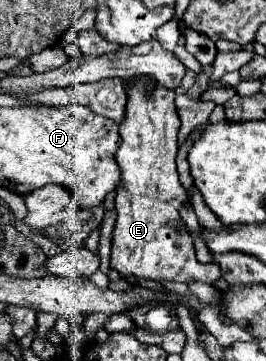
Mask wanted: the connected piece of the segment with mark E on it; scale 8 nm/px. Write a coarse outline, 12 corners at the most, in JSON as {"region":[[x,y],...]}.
{"region":[[130,85],[110,265],[222,279],[180,209],[174,91]]}

